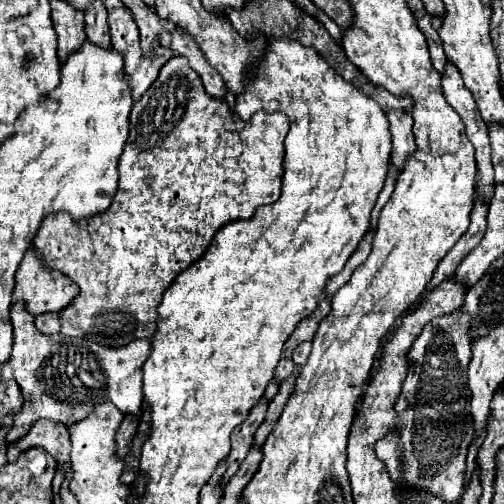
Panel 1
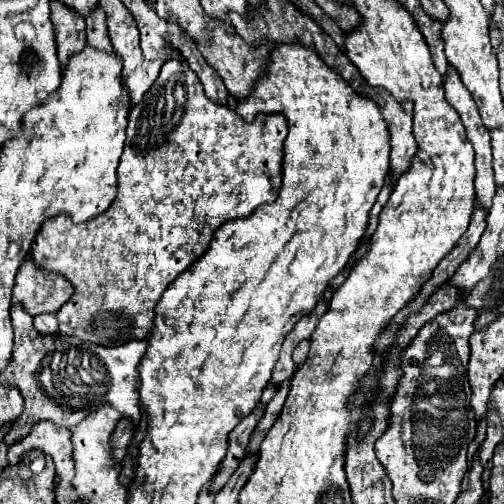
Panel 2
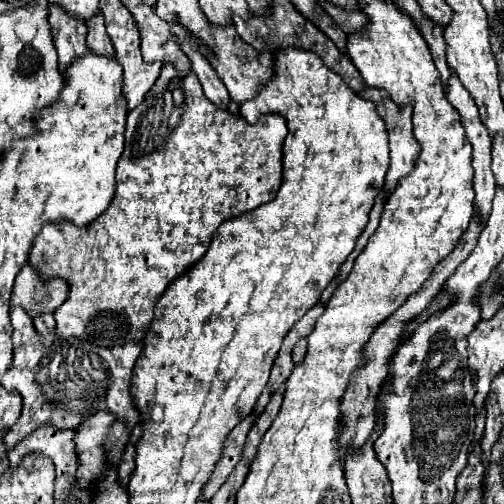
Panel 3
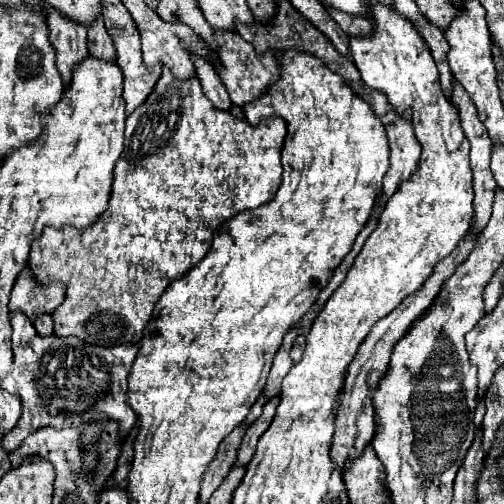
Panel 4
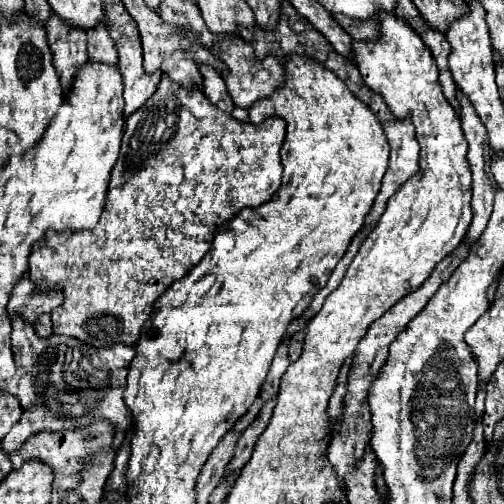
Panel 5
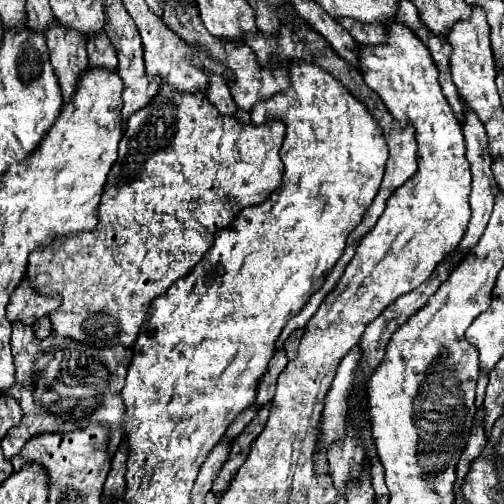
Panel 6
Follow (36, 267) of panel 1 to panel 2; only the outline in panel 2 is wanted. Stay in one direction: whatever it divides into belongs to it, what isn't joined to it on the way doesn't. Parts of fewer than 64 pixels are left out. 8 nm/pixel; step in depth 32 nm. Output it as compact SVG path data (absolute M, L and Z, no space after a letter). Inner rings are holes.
M28 254L16 274L12 304L22 304L32 316L38 316L44 312L58 312L72 294L74 288L64 276L44 272Z

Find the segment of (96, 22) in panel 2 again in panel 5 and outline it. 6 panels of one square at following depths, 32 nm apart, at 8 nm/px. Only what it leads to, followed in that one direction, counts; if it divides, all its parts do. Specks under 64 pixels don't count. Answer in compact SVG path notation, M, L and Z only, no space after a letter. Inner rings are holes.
M98 24L96 28L88 30L88 56L90 56L90 60L104 62L104 64L118 62L116 46L114 46L104 24Z

